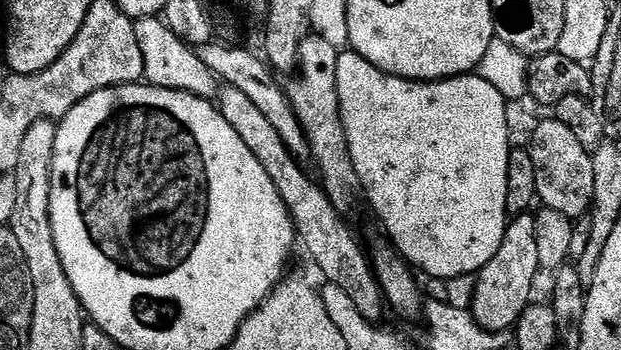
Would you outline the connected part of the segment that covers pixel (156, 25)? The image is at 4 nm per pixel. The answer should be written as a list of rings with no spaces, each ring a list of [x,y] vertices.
[[[157,16],[134,22],[136,43],[140,43],[140,55],[144,55],[144,77],[147,82],[161,89],[175,89],[197,97],[213,98],[219,92],[220,82],[214,72],[198,57],[191,46],[185,45]]]

